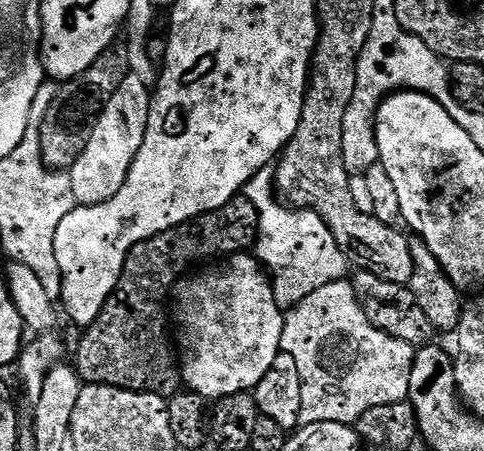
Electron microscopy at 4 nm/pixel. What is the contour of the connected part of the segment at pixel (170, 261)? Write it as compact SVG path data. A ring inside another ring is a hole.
M240 193L234 199L230 199L225 205L221 205L221 209L213 209L206 211L203 215L193 217L189 221L185 221L176 227L165 229L161 233L157 233L153 237L149 237L145 241L141 241L137 245L131 247L131 252L127 254L125 265L121 269L121 277L117 281L117 285L113 289L113 293L105 301L105 305L101 309L99 316L94 319L90 325L82 332L83 340L79 343L79 352L75 355L73 366L79 372L79 378L84 384L90 385L96 383L97 385L105 385L106 387L116 387L117 389L125 389L126 391L140 391L141 393L149 393L150 395L161 395L170 397L179 394L181 388L184 386L182 374L179 370L177 362L177 351L171 343L167 340L167 331L169 335L169 303L167 307L167 298L172 298L173 292L176 290L177 284L180 282L179 275L183 275L190 269L194 263L199 263L202 259L211 259L214 255L218 257L226 257L229 255L238 255L240 253L247 253L254 248L259 237L259 214L257 209L253 209L253 201L249 201L246 194Z

